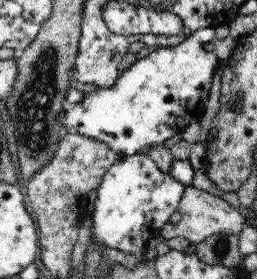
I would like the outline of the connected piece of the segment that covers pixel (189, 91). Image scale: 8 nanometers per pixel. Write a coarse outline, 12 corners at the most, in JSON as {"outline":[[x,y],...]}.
{"outline":[[203,28],[138,59],[57,124],[118,157],[204,115],[217,57]]}

